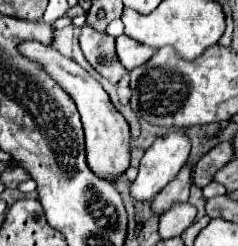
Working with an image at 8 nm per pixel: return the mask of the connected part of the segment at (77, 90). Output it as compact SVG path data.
M25 40L19 44L21 54L25 54L25 58L31 58L33 62L37 62L41 68L45 68L45 72L71 96L71 100L75 102L79 114L81 114L81 122L83 122L83 130L85 130L85 146L87 146L87 164L89 168L101 176L101 178L109 178L113 180L115 176L123 174L129 166L129 124L125 122L125 118L121 116L121 112L111 104L107 92L103 90L103 86L89 76L75 60L65 58L63 54L59 54L55 48L45 46L37 40Z

